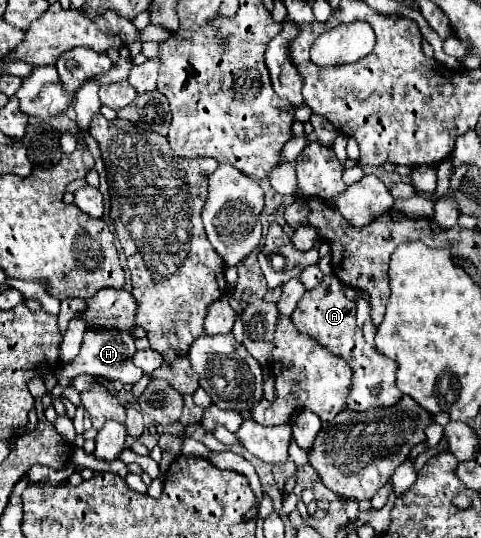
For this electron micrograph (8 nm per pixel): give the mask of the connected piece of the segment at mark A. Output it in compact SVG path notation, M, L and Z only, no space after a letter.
M326 275L322 283L316 289L310 289L304 293L304 297L298 301L298 307L292 313L292 323L300 333L310 335L318 345L328 349L330 353L342 357L350 369L352 369L352 385L348 389L346 397L346 409L364 413L368 409L376 407L388 407L396 405L400 401L402 393L396 387L396 363L382 353L376 351L376 347L368 345L362 329L356 325L356 303L350 301L344 295L344 287L338 277Z

